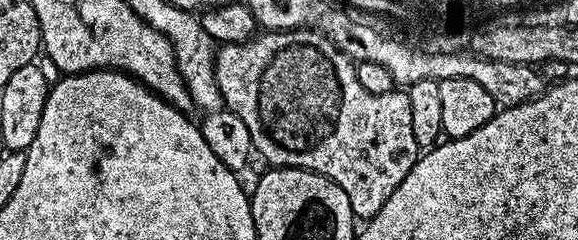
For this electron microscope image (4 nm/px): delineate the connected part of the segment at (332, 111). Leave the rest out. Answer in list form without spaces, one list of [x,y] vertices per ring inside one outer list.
[[[295,28],[285,32],[261,31],[241,44],[221,44],[216,49],[216,81],[224,99],[223,107],[232,112],[250,130],[255,155],[269,160],[277,168],[301,168],[330,178],[350,198],[352,215],[357,221],[371,220],[386,198],[402,186],[402,178],[410,174],[421,155],[410,119],[407,91],[370,94],[358,82],[356,64],[334,42],[311,28]]]

